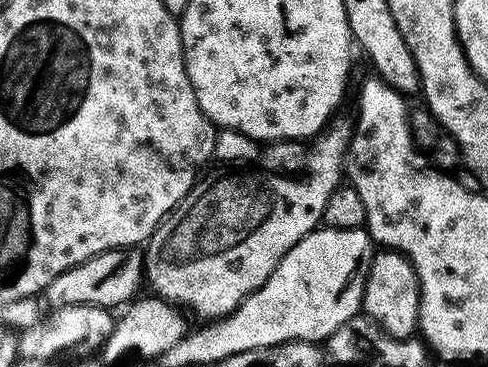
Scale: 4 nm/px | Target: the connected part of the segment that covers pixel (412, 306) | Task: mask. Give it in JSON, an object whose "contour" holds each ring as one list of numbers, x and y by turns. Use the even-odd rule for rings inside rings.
{"contour":[[392,248,375,251,368,270,368,278,364,282,361,311,367,312,378,323,375,325,385,332,389,339,407,341,415,335,418,327,419,304,418,279,410,259]]}

